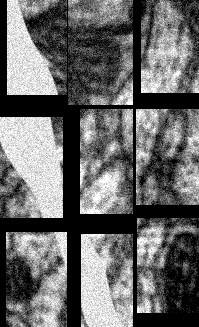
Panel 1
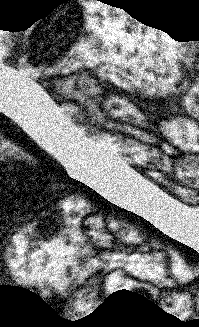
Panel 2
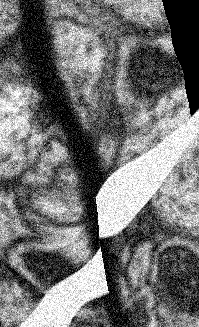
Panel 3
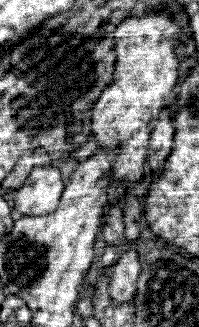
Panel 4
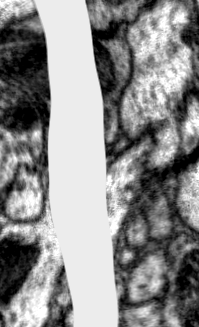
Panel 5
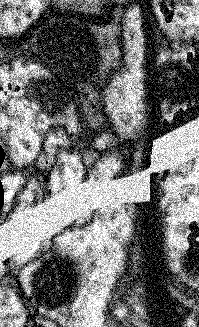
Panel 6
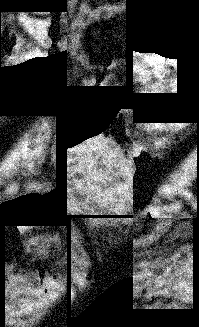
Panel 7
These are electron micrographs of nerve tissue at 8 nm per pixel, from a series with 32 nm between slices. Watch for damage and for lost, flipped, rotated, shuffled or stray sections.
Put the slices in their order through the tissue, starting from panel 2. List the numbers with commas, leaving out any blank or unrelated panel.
2, 7, 3, 1, 6, 4, 5

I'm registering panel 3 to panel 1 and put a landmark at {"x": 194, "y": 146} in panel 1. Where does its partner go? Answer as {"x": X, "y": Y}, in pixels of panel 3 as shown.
{"x": 133, "y": 146}

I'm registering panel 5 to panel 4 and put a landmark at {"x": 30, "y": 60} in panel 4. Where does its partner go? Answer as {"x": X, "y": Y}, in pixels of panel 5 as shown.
{"x": 2, "y": 59}

